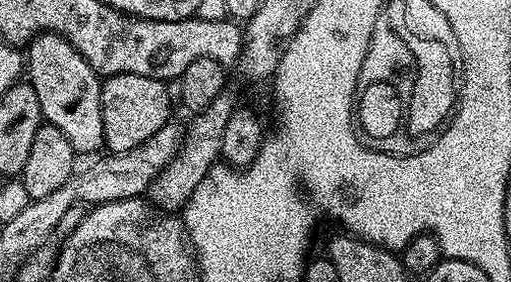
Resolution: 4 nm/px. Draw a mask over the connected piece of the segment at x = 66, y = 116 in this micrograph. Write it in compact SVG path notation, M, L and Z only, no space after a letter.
M40 32L25 49L24 68L28 73L28 83L36 90L36 98L40 98L43 121L56 126L56 130L68 138L75 153L101 149L104 144L104 118L100 102L102 80L78 53L76 46L55 32Z

